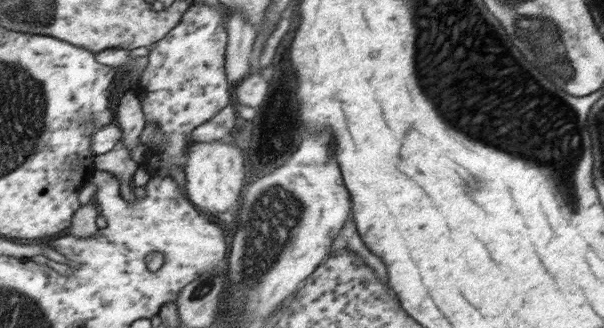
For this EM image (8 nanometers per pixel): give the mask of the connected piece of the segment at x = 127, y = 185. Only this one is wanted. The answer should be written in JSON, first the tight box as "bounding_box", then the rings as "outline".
{"bounding_box":[93,141,140,201],"outline":[[[120,141],[116,148],[112,149],[112,152],[95,156],[93,166],[96,170],[116,175],[118,182],[122,183],[122,187],[120,187],[122,199],[136,201],[131,191],[132,179],[134,179],[134,173],[140,165],[132,160],[131,153],[126,149],[124,141]]]}

